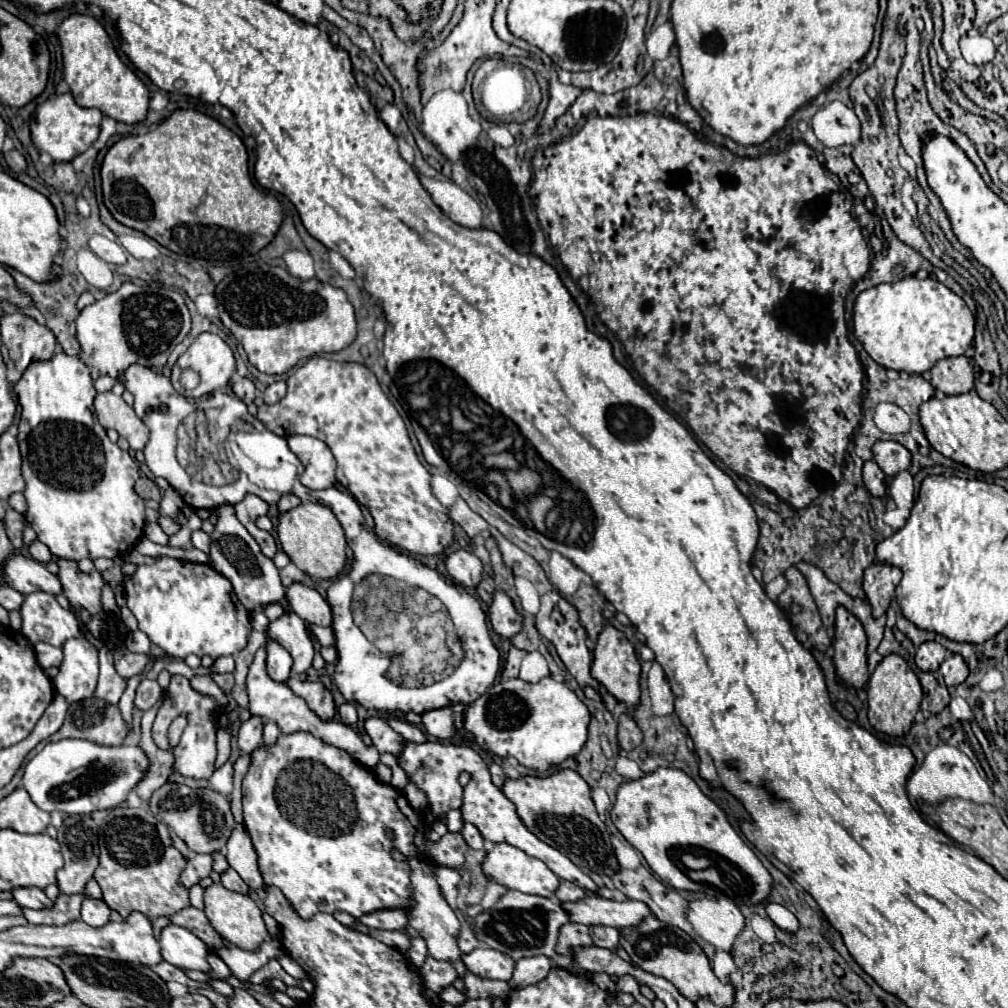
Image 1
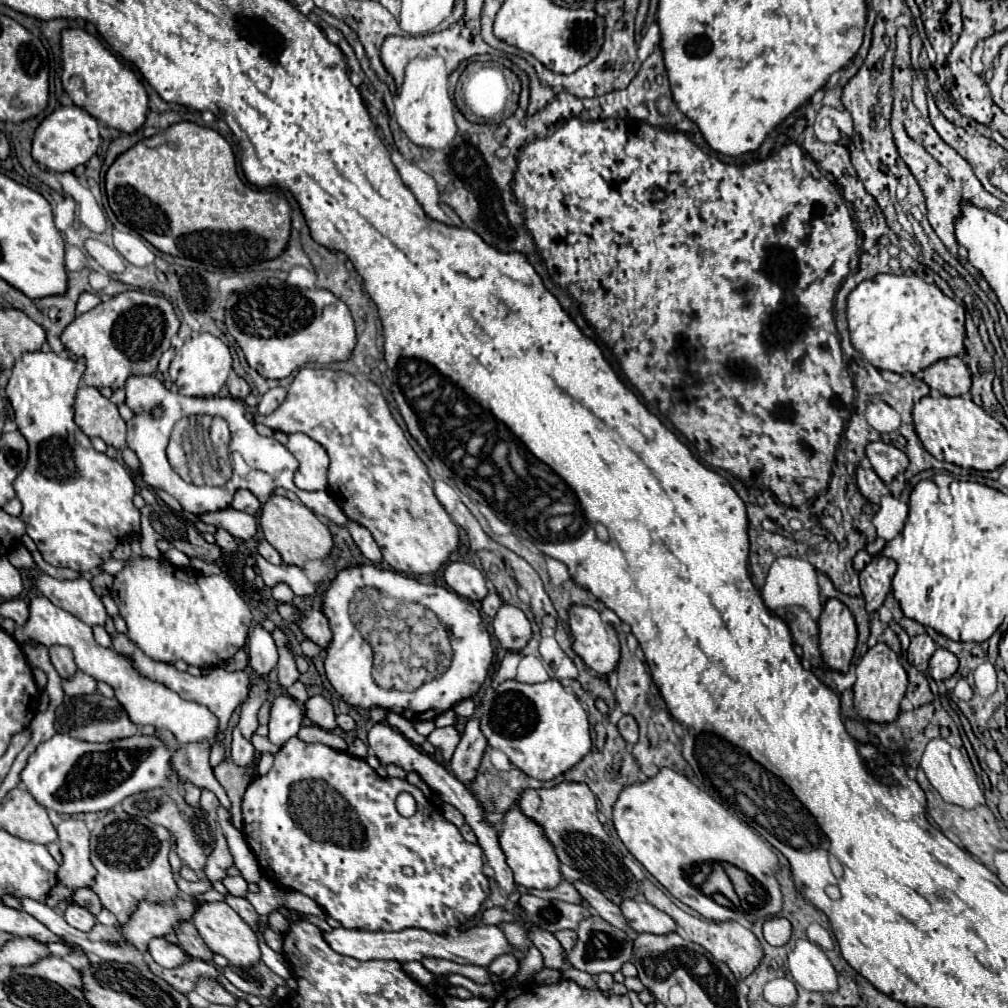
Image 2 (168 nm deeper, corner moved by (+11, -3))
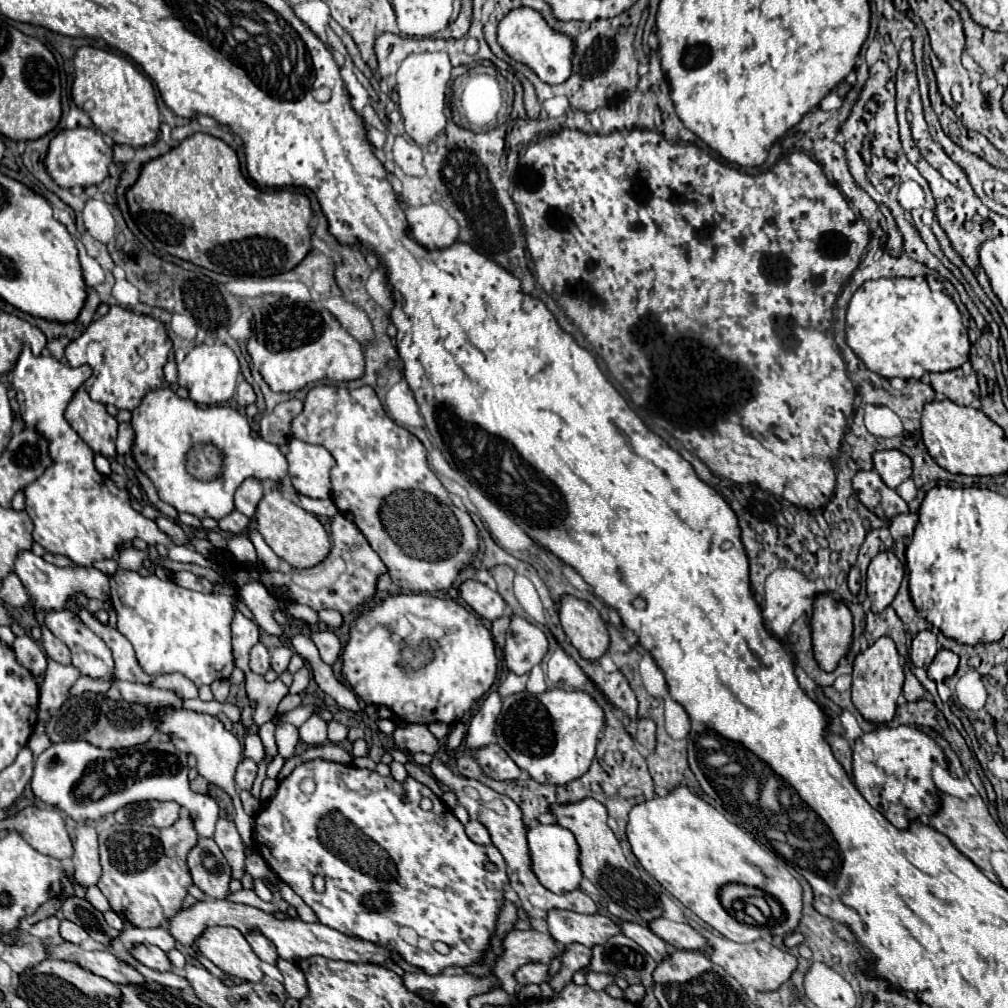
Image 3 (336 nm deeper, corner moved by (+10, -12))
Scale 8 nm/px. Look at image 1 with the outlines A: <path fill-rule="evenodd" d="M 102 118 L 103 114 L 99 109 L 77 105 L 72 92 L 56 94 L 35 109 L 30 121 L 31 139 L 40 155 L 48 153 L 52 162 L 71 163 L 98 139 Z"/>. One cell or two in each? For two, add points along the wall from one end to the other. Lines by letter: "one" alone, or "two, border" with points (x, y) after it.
A: one

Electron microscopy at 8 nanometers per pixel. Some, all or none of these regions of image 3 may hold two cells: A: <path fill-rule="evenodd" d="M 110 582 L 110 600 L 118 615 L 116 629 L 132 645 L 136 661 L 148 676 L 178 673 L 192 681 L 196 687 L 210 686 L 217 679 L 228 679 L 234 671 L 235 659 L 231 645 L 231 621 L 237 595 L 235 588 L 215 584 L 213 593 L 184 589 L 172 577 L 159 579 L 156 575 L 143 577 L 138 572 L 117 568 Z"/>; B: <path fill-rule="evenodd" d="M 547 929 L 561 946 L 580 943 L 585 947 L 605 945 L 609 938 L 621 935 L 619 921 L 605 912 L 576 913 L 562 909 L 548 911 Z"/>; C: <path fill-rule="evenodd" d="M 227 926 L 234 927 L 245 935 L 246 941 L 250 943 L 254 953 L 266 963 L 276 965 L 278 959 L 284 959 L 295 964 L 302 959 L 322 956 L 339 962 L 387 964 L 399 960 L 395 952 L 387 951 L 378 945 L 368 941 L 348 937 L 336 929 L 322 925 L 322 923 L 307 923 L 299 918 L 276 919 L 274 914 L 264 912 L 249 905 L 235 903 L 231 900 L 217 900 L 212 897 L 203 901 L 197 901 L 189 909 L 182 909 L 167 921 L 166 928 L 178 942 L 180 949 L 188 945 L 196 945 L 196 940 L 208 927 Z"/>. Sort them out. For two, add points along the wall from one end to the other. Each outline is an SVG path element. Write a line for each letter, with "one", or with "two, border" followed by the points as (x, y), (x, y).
A: one
B: one
C: two, border (245, 936), (252, 930), (259, 931), (275, 947), (279, 957)

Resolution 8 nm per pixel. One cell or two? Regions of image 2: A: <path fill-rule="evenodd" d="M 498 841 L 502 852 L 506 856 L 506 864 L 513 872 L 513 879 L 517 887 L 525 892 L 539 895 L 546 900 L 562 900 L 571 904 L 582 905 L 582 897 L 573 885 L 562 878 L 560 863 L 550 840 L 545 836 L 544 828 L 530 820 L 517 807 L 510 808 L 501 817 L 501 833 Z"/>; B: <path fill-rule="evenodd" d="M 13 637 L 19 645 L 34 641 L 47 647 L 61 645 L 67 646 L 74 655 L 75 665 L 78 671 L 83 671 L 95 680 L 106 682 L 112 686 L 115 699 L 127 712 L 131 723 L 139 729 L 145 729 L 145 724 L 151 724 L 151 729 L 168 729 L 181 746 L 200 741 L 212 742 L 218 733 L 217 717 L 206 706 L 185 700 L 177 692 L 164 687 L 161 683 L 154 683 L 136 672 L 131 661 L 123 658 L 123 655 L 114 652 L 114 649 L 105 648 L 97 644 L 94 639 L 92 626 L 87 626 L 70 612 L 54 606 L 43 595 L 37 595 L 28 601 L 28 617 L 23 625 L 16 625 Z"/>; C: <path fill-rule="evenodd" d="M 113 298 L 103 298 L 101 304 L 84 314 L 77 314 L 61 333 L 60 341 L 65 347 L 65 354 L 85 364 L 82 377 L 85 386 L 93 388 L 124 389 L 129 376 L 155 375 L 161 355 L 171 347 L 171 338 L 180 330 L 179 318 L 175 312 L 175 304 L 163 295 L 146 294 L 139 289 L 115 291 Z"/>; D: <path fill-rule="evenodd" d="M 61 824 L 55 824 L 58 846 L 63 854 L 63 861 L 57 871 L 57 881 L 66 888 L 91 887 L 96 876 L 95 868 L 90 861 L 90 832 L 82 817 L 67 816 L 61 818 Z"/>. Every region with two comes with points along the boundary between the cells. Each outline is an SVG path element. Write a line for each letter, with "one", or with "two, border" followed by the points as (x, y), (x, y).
A: two, border (562, 878), (555, 887), (539, 891), (532, 889), (530, 891)
B: one
C: one
D: one

